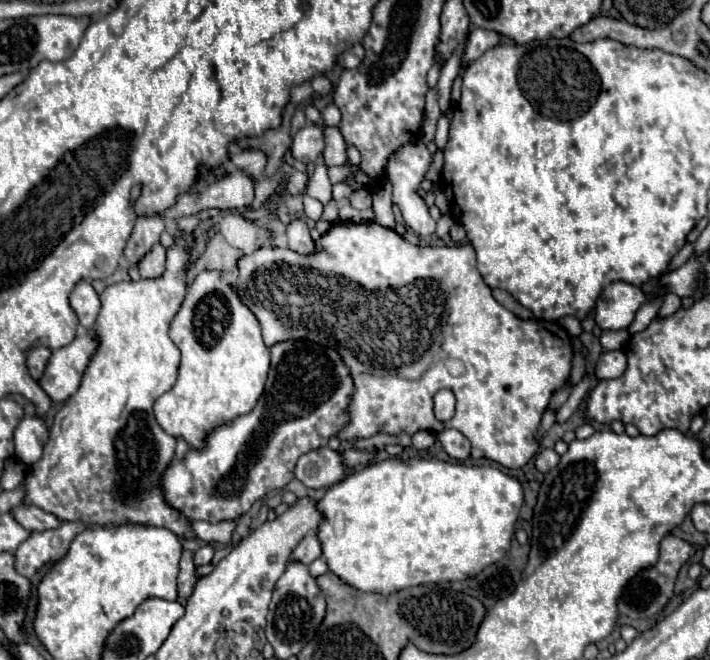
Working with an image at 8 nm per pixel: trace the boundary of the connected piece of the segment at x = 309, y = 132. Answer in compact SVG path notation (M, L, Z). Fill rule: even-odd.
M307 124L293 136L291 154L299 162L315 162L325 148L325 136L323 136L323 124Z

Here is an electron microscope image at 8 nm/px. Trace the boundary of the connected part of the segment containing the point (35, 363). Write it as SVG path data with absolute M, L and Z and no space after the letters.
M39 346L39 348L33 348L27 356L27 366L29 366L29 372L35 380L39 380L47 368L47 362L49 362L49 356L51 356L51 350L45 348L45 346Z

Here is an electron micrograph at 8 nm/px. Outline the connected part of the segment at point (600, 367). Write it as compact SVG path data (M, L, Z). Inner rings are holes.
M621 350L615 352L603 352L599 362L597 362L597 378L617 378L625 372L627 368L627 358Z

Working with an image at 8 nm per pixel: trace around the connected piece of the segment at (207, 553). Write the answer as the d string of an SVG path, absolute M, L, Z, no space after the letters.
M205 544L195 552L193 562L195 562L195 566L203 566L203 564L209 564L211 558L213 558L213 548L209 544Z

